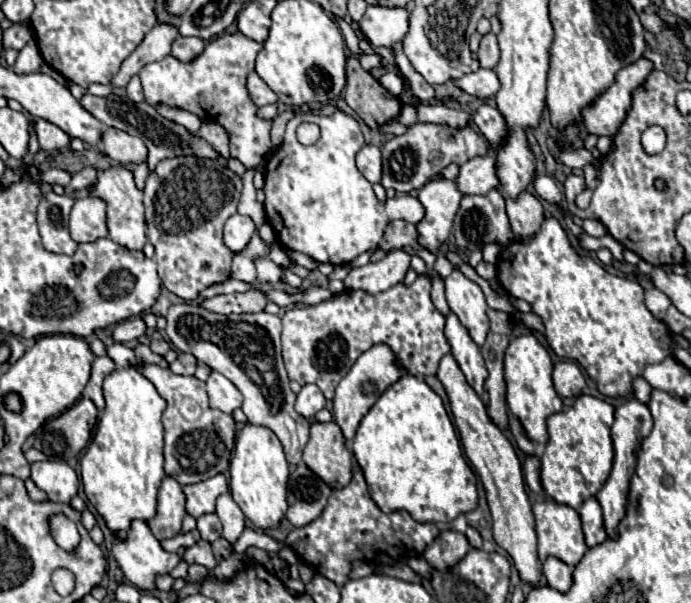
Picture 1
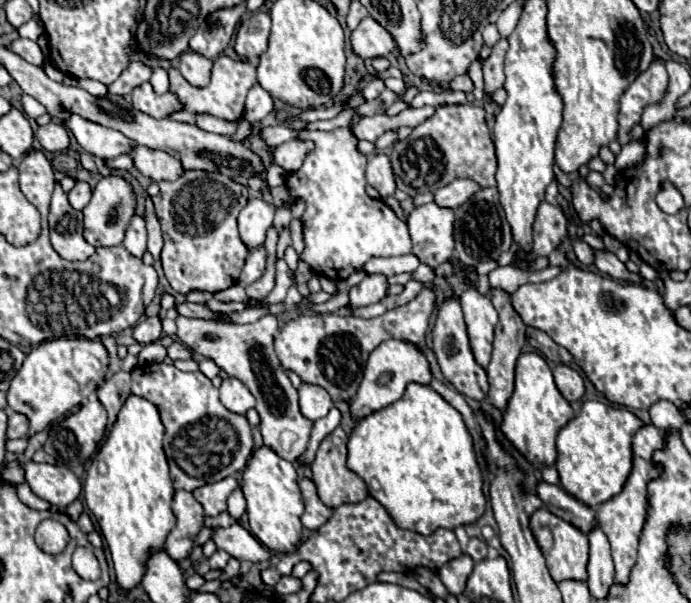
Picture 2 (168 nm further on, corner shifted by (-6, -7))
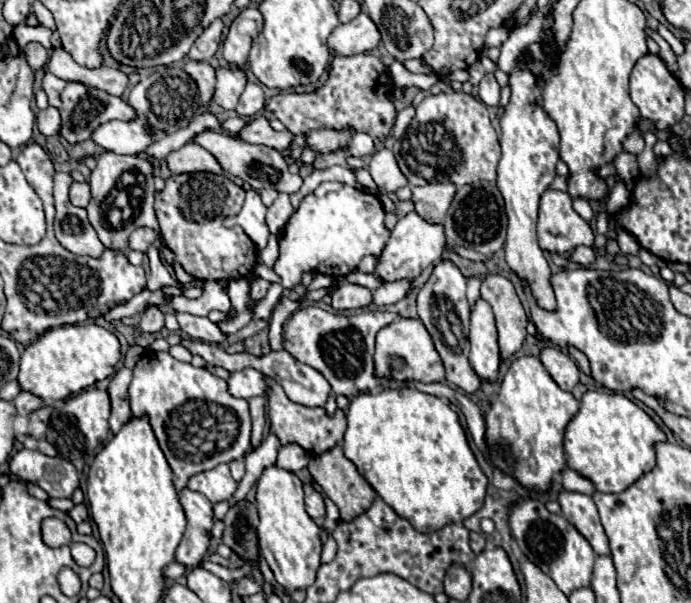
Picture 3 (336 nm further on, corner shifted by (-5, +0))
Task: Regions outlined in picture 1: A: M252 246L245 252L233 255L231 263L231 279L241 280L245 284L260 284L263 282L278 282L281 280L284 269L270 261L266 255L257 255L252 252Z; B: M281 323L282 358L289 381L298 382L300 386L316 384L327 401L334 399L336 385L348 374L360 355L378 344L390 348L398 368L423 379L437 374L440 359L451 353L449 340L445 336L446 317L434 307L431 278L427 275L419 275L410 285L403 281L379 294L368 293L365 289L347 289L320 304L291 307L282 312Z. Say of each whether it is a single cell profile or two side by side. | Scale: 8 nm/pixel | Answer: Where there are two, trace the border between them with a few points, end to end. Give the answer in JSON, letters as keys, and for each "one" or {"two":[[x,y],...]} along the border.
{"A":{"two":[[256,254],[254,257],[254,269],[258,283]]},"B":"one"}

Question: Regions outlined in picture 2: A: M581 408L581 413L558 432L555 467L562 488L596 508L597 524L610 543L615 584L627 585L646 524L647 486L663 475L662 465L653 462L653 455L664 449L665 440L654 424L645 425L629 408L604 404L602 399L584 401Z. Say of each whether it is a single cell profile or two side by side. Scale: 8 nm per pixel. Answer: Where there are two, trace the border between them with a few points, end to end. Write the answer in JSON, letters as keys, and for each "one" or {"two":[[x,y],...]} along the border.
{"A":{"two":[[644,426],[632,437],[632,466],[621,490],[618,494],[602,502],[596,509]]}}

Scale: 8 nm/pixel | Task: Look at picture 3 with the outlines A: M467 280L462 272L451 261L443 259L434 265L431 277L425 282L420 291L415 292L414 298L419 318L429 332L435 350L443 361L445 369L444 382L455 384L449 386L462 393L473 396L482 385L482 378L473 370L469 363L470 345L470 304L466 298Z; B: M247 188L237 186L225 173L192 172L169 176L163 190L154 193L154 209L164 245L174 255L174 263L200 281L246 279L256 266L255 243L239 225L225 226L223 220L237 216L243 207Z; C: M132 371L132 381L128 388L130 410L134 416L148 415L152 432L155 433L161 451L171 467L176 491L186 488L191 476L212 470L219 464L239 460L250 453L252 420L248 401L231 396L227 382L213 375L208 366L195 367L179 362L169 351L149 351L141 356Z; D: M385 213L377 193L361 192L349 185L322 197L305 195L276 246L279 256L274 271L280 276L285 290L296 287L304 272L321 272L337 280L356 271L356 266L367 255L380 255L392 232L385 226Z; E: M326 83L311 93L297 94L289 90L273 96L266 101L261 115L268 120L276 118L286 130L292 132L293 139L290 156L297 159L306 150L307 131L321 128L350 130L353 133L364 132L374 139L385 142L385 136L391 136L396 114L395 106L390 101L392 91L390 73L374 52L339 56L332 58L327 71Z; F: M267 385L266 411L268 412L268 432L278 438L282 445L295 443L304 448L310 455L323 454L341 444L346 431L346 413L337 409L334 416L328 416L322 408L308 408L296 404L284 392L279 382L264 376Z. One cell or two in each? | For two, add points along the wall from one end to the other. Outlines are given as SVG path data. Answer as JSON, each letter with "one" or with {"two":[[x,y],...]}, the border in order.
{"A":"one","B":"one","C":"one","D":"one","E":"one","F":"one"}

